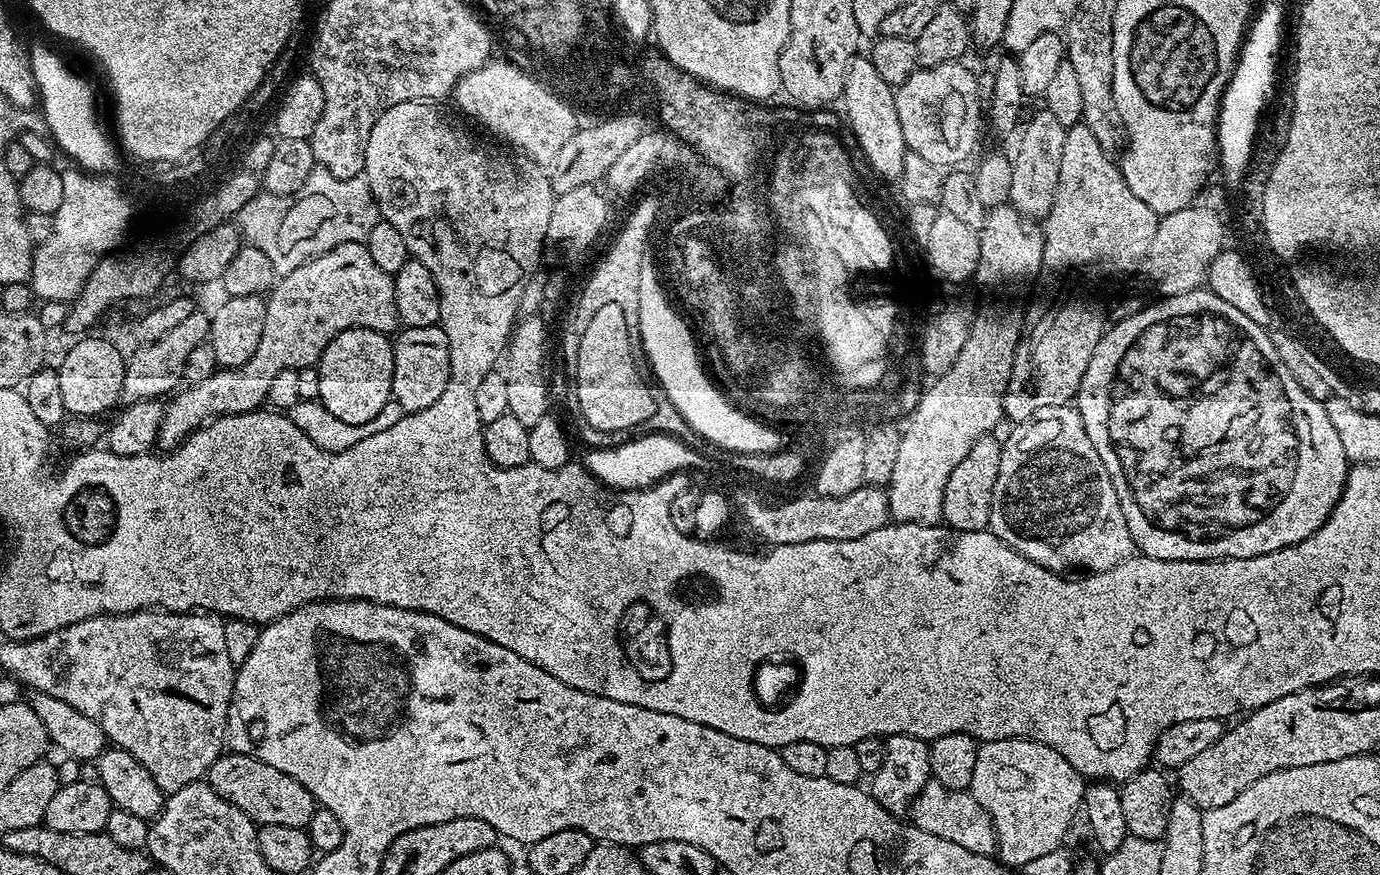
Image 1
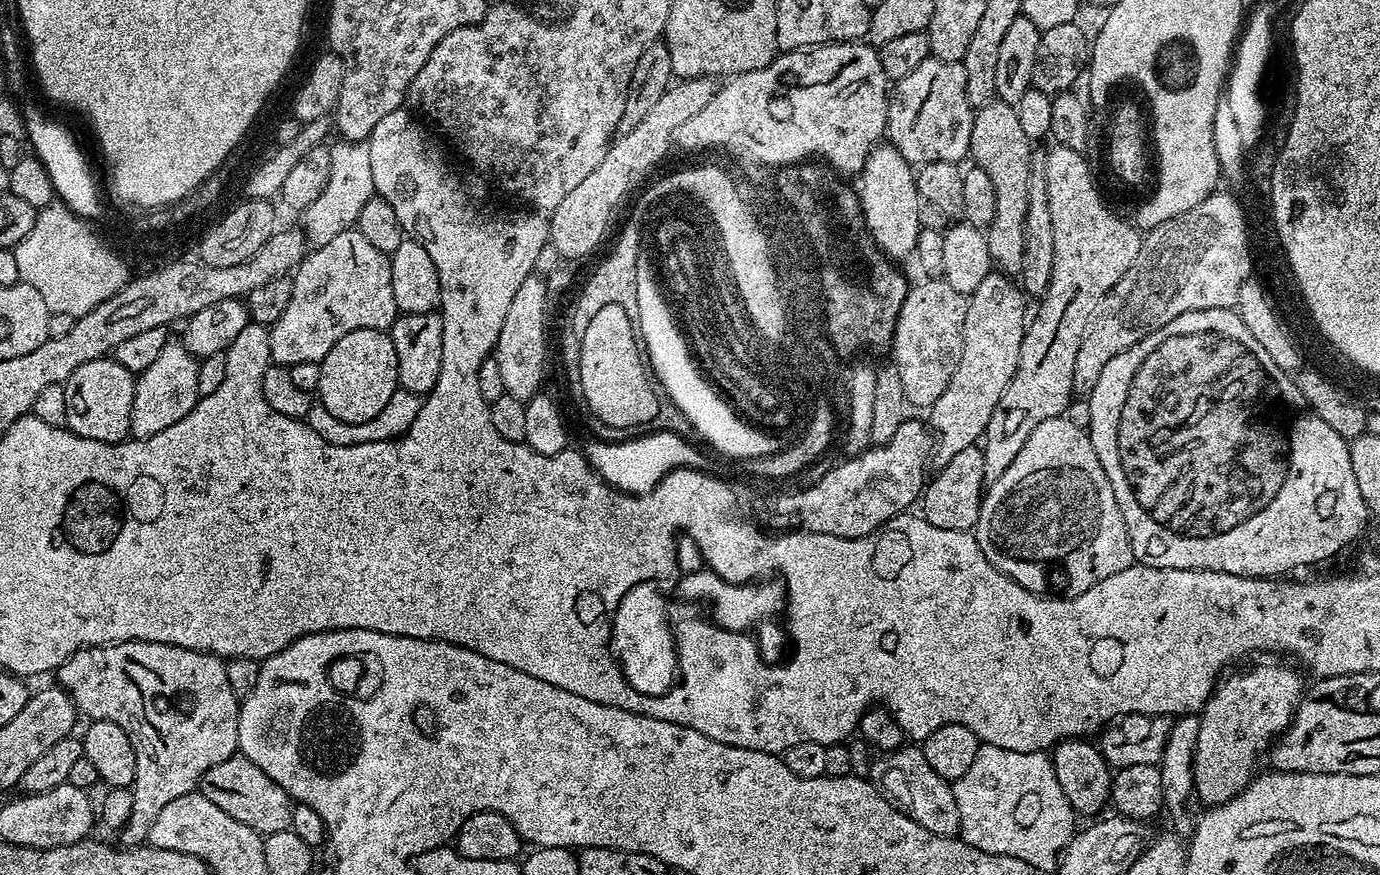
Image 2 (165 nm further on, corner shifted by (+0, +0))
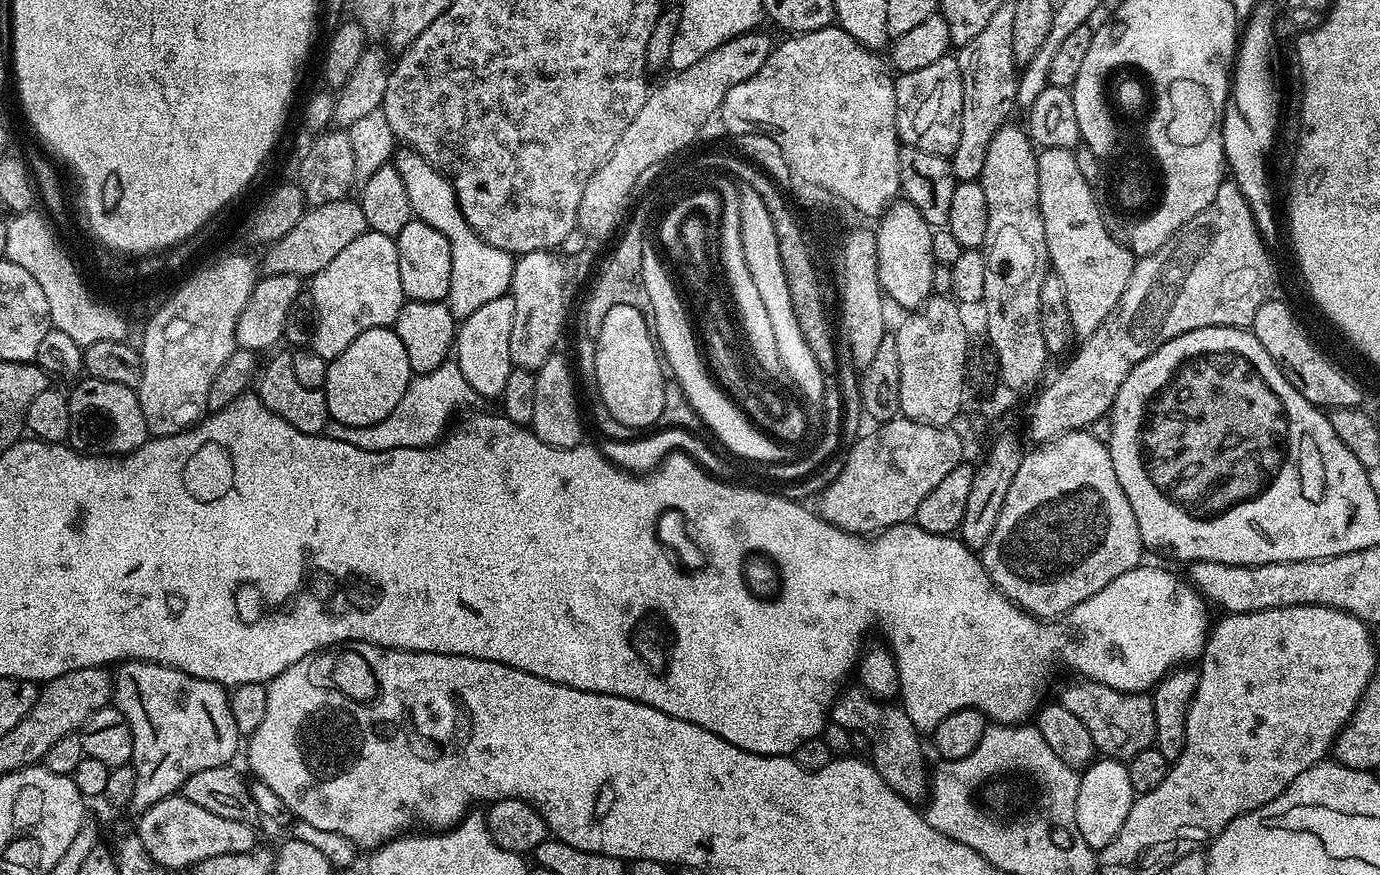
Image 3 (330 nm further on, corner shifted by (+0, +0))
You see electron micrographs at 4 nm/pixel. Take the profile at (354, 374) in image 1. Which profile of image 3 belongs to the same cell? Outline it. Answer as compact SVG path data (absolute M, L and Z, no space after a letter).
M395 327L366 330L328 365L322 389L328 415L337 424L355 428L382 422L382 418L402 402L402 394L406 394L406 386L413 375L410 360L406 358L406 348L402 346Z

